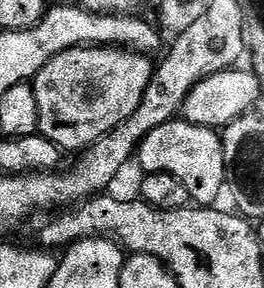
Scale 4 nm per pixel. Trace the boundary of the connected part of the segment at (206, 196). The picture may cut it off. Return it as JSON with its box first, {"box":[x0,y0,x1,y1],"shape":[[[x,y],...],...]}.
{"box":[137,120,229,208],"shape":[[[182,120],[166,122],[145,136],[137,151],[146,173],[169,172],[189,188],[192,203],[207,208],[219,198],[223,185],[229,182],[229,163],[223,150],[222,137],[210,126],[194,126]]]}

